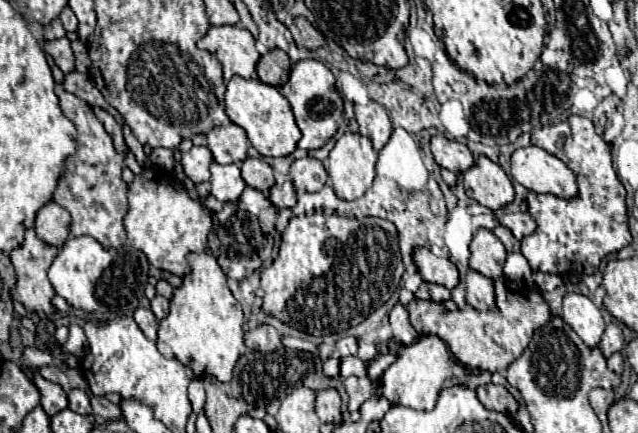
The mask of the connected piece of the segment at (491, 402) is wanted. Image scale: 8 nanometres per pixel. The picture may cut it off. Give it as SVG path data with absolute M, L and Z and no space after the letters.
M486 384L476 388L478 400L488 408L488 410L498 410L502 414L508 416L516 416L518 410L518 402L512 398L512 394L504 388L504 386L494 386L494 384Z

